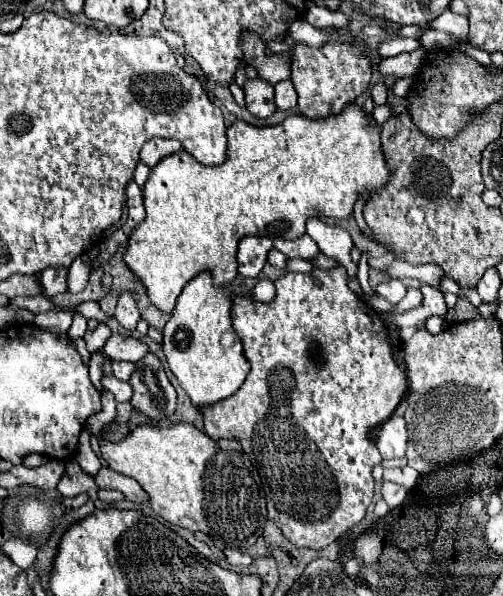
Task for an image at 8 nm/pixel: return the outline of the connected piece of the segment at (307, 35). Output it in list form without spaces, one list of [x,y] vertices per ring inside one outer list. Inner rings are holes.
[[[301,18],[291,20],[291,22],[287,24],[287,34],[289,34],[297,44],[305,42],[305,44],[309,44],[309,46],[323,46],[323,42],[325,42],[325,38],[327,38],[327,30],[329,30],[329,28],[317,30],[317,28],[313,28],[313,26],[309,26],[309,24],[307,24],[305,20],[301,20]]]

